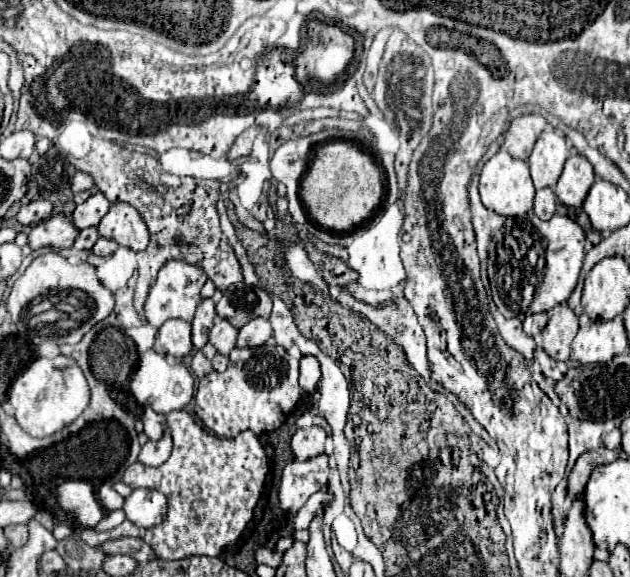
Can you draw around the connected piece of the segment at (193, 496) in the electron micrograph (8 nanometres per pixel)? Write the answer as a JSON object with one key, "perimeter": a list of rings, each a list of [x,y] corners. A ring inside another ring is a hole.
{"perimeter":[[[171,411],[167,415],[169,431],[173,437],[171,457],[159,467],[147,467],[143,463],[133,463],[127,467],[123,475],[123,483],[129,487],[149,487],[167,495],[167,515],[161,525],[155,525],[145,531],[143,541],[153,549],[159,559],[175,561],[191,555],[219,555],[225,547],[235,545],[241,537],[245,525],[253,517],[253,509],[261,497],[265,475],[267,475],[267,455],[261,447],[257,435],[253,431],[241,431],[233,439],[221,439],[207,433],[203,427],[195,423],[195,419],[187,411]]]}

